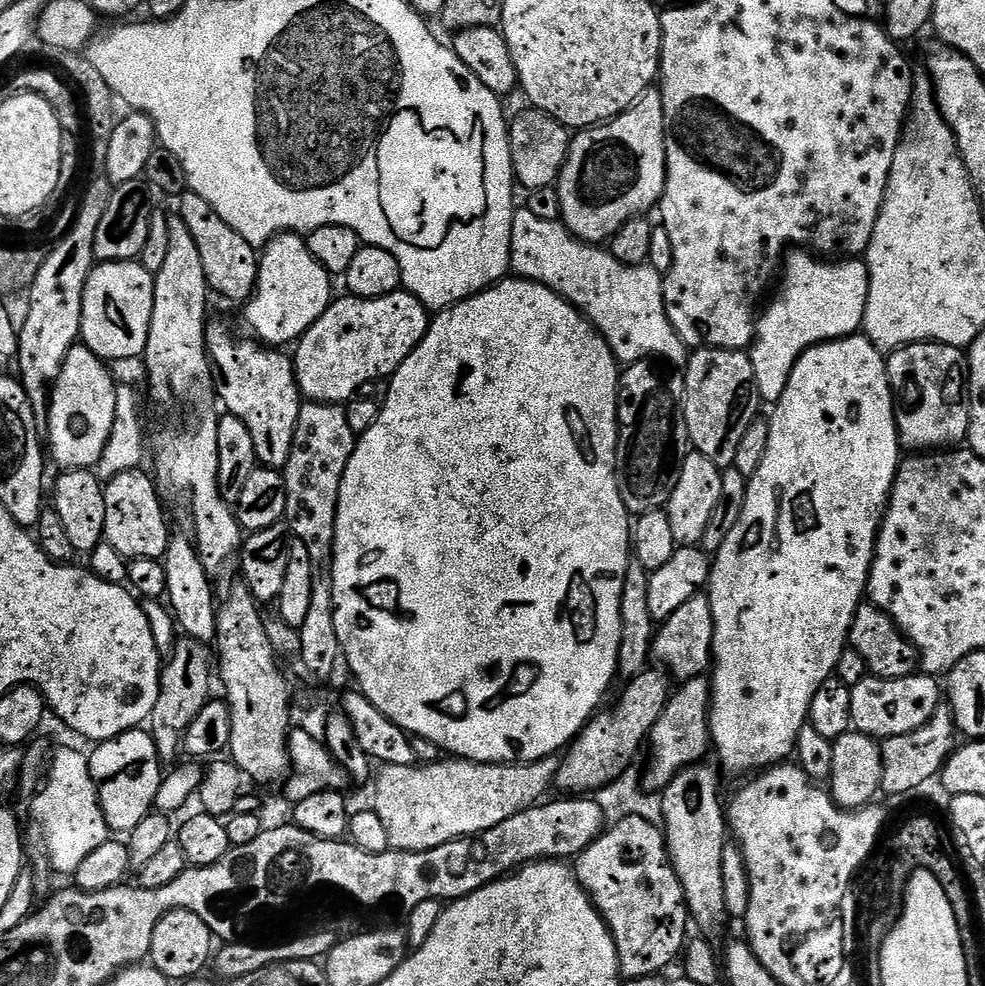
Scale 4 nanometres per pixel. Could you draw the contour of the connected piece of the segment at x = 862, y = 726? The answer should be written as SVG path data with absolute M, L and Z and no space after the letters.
M913 674L906 678L883 680L869 675L867 680L851 688L850 718L852 728L873 738L887 738L898 734L910 734L926 722L942 707L942 684L937 677Z

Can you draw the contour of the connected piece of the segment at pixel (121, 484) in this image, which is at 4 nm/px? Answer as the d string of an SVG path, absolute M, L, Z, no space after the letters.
M135 468L126 474L118 474L104 484L106 498L104 538L107 544L128 562L138 558L163 560L168 552L170 531L168 532L168 520L164 517L164 504L160 501L161 489L157 481L152 476L151 478L144 470Z

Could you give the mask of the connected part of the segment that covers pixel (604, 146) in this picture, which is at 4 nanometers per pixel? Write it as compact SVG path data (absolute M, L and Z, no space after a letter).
M649 90L643 92L622 115L616 116L613 120L603 124L598 124L595 128L585 128L577 131L571 137L568 145L568 157L560 171L560 179L555 185L558 194L562 198L562 214L560 215L560 220L579 240L585 240L587 244L603 245L605 242L611 241L614 233L622 230L622 226L626 222L630 222L635 216L648 214L651 208L653 211L659 205L660 199L664 196L664 183L667 177L668 167L666 166L666 146L664 145L664 103L662 102L659 91Z

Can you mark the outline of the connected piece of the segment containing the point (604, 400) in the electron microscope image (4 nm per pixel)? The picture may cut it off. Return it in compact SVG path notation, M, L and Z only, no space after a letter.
M505 278L505 279L503 279L503 280L499 280L499 282L497 282L497 283L496 283L496 284L493 284L493 285L492 285L492 287L491 287L491 288L485 288L485 289L484 289L484 291L483 291L483 292L479 292L479 293L478 293L478 294L474 294L474 295L473 295L473 296L471 296L471 297L470 297L470 298L466 298L466 299L465 299L465 300L464 300L464 301L463 301L463 302L462 302L462 303L461 303L461 304L453 304L453 305L452 305L452 307L451 307L451 308L446 308L446 309L443 309L443 310L440 310L440 311L437 311L437 312L436 312L436 313L435 313L435 315L433 315L433 316L432 316L432 317L431 317L431 320L430 320L430 323L429 323L429 325L428 325L428 332L427 332L427 333L426 333L426 335L425 335L425 336L424 336L424 337L423 337L423 338L422 338L422 342L421 342L421 343L420 343L420 345L418 345L418 346L417 346L417 348L416 348L416 349L415 349L415 350L414 350L414 351L412 351L412 352L411 352L411 353L410 353L410 354L409 354L409 356L408 356L408 357L406 357L406 358L405 358L405 359L404 359L404 361L403 361L403 362L402 362L402 366L401 366L401 367L400 367L400 369L399 369L399 370L398 370L398 371L396 371L396 372L394 372L394 373L392 373L392 375L391 375L391 377L390 377L390 379L389 379L389 380L388 380L388 381L387 381L387 384L388 384L388 383L389 383L389 384L388 384L388 393L386 393L386 394L385 394L385 396L382 396L382 403L381 403L381 406L380 406L380 413L379 413L379 414L378 414L378 422L374 422L374 426L370 426L370 430L366 430L366 431L365 431L365 432L362 432L362 433L359 433L359 436L358 436L358 439L357 439L357 442L356 442L356 449L355 449L355 450L354 450L354 454L350 454L350 462L349 462L349 463L348 463L348 465L347 465L347 466L346 466L346 474L345 474L345 475L344 475L344 477L343 477L343 478L342 478L342 490L341 490L341 491L340 491L340 493L339 493L339 494L338 494L338 518L337 518L337 519L336 519L336 533L335 533L335 534L334 534L334 566L333 566L333 567L332 567L332 577L333 577L333 578L334 578L334 626L335 626L335 628L336 628L336 630L337 630L337 633L338 633L338 642L339 642L339 643L340 643L340 650L341 650L341 653L342 653L342 656L343 656L343 659L344 659L344 660L345 660L345 661L346 661L346 664L347 664L347 660L348 660L348 668L349 668L349 670L350 670L350 671L352 671L352 676L353 676L353 678L354 678L354 679L356 679L356 680L357 680L357 682L358 682L358 683L360 683L360 684L357 684L357 685L358 685L358 688L359 688L359 691L361 691L361 692L363 692L363 694L364 694L364 696L365 696L365 697L366 697L366 698L370 698L370 702L374 702L374 706L378 706L378 710L382 710L382 714L386 714L386 718L390 718L390 719L391 719L391 720L392 720L392 721L393 721L393 722L395 722L395 724L396 724L396 725L397 725L397 726L398 726L398 727L400 727L400 728L403 728L403 729L404 729L404 731L405 731L405 732L407 732L407 733L409 733L409 734L411 734L411 735L412 735L412 736L421 736L421 737L422 737L422 738L426 738L426 739L427 739L427 740L429 740L429 741L430 741L430 742L434 742L434 743L435 743L435 744L437 744L437 745L438 745L438 747L440 747L440 748L441 748L441 749L442 749L442 750L443 750L443 751L444 751L444 752L445 752L445 753L448 753L448 752L453 752L453 754L454 754L454 755L456 755L456 756L461 756L461 758L460 758L460 760L461 760L461 761L464 761L464 762L465 762L465 761L467 761L467 760L472 760L472 761L474 761L474 763L476 763L476 764L494 764L494 765L497 765L497 766L515 766L515 765L518 765L518 764L533 764L533 762L534 762L534 761L536 761L536 760L547 760L547 759L549 759L549 758L552 758L552 757L555 757L555 756L556 756L556 755L557 755L557 753L559 753L559 752L560 752L560 751L561 751L561 750L564 750L564 749L567 749L567 748L568 748L568 747L569 747L569 745L571 745L571 743L572 743L572 741L573 741L573 740L575 740L575 739L576 739L576 737L577 737L577 736L579 736L579 735L580 735L580 732L581 732L581 731L582 731L582 730L583 730L583 728L584 728L584 726L585 726L585 724L587 724L587 723L588 723L588 721L589 721L589 720L591 720L591 719L592 719L592 717L593 717L593 716L595 716L595 715L597 715L597 712L598 712L598 709L599 709L599 708L600 708L600 707L601 707L601 705L600 705L600 706L599 706L599 704L600 704L600 703L602 703L602 702L603 702L603 700L604 700L604 695L606 695L606 694L607 694L607 692L608 692L608 687L610 687L610 686L611 686L611 684L612 684L612 679L614 679L614 678L615 678L615 679L617 679L617 676L618 676L618 646L619 646L619 645L620 645L620 607L621 607L621 606L622 606L622 586L623 586L623 585L624 585L624 583L625 583L625 582L626 582L626 574L627 574L627 573L628 573L628 566L629 566L629 563L630 563L630 561L631 561L631 560L632 560L632 559L633 559L633 556L634 556L634 553L633 553L633 551L632 551L632 525L633 525L633 523L634 523L634 520L633 520L633 517L632 517L632 516L631 516L631 515L630 515L630 513L629 513L629 511L628 511L628 508L627 508L627 507L626 507L626 505L625 505L625 504L624 504L624 503L623 503L623 502L622 502L622 494L621 494L621 493L620 493L620 491L619 491L619 490L618 490L618 482L617 482L617 481L616 481L616 443L617 443L617 442L618 442L618 438L619 438L619 437L620 437L620 426L619 426L619 423L618 423L618 421L617 421L617 418L616 418L616 406L617 406L617 404L619 404L619 402L620 402L620 373L621 373L621 371L622 371L622 368L621 368L621 365L620 365L620 364L619 364L619 363L618 363L618 361L617 361L617 358L616 358L616 356L615 356L615 354L613 354L613 352L612 352L612 347L610 347L610 345L609 345L609 344L608 344L608 343L607 343L607 342L606 342L606 338L602 338L602 334L601 334L601 333L600 333L600 331L599 331L599 330L597 330L597 328L596 328L596 327L595 327L595 326L594 326L594 325L593 325L593 324L592 324L592 323L591 323L591 322L589 322L589 321L588 321L588 320L587 320L587 319L586 319L586 317L585 317L585 316L584 316L584 315L583 315L583 314L581 314L581 312L579 312L579 311L578 311L578 310L577 310L577 309L576 309L576 307L575 307L575 306L574 306L574 305L572 305L572 303L570 303L570 302L569 302L569 300L567 300L567 299L566 299L566 298L562 298L562 297L561 297L561 296L559 296L559 295L558 295L558 294L557 294L557 292L555 292L555 291L554 291L554 290L550 290L550 289L549 289L549 288L547 288L547 287L546 287L546 286L542 286L542 285L541 285L541 284L539 284L539 283L538 283L538 282L534 282L534 281L533 281L533 280L521 280L521 279L519 279L519 278Z

